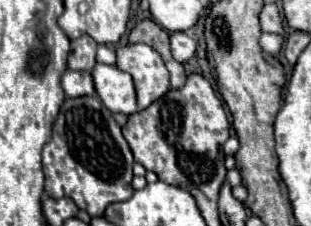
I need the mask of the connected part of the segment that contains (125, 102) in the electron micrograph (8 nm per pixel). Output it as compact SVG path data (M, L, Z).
M96 64L92 78L96 94L110 112L122 112L126 116L138 112L134 82L130 74L118 70L116 66Z

